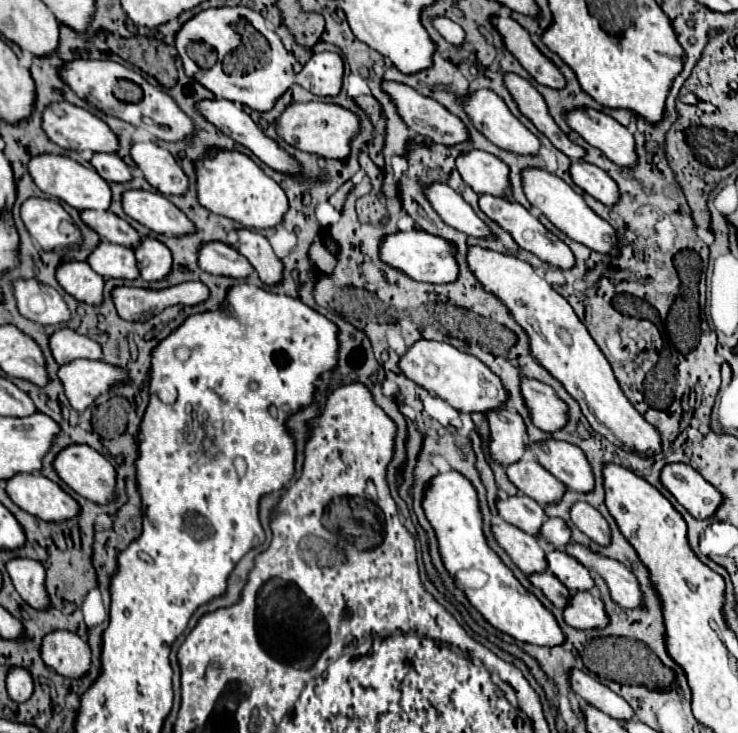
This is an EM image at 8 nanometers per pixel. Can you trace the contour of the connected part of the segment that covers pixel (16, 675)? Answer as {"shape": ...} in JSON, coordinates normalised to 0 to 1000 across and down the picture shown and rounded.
{"shape":[[[15,911],[9,920],[9,944],[20,958],[37,958],[45,947],[45,920],[37,911]]]}

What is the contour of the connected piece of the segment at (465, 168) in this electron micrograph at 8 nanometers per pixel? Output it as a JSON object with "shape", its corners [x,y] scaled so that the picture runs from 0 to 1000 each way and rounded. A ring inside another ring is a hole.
{"shape":[[[636,205],[619,213],[617,218],[625,243],[646,262],[646,265],[668,265],[684,267],[690,259],[687,237],[690,229],[673,213],[654,205]]]}

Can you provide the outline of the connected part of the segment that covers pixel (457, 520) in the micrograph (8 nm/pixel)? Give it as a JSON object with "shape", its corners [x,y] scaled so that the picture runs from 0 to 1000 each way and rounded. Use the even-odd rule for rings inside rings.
{"shape":[[[617,641],[587,649],[573,671],[570,690],[581,715],[589,723],[603,778],[615,787],[617,797],[630,808],[638,827],[668,857],[690,865],[703,876],[717,876],[728,881],[755,881],[766,873],[752,840],[701,794],[695,780],[660,745],[654,731],[654,709],[646,688],[646,671],[630,649],[625,649]],[[657,783],[663,786],[663,791],[657,789]]]}

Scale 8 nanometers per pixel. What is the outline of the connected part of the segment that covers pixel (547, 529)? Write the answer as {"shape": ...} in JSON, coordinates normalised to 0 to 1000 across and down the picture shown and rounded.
{"shape":[[[741,707],[736,712],[736,720],[730,723],[730,734],[744,739],[755,750],[763,750],[766,742],[774,739],[774,726],[760,707]]]}

